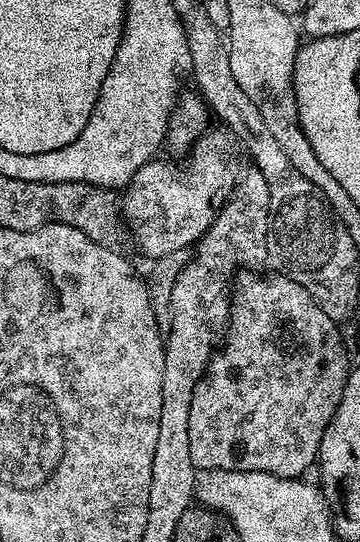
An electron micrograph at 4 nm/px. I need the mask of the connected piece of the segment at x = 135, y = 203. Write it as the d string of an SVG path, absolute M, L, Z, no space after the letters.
M220 128L205 129L187 154L188 165L179 169L161 159L147 161L123 190L122 217L127 232L148 259L191 250L214 223L218 202L223 203L232 196L242 176L242 145L231 129Z

